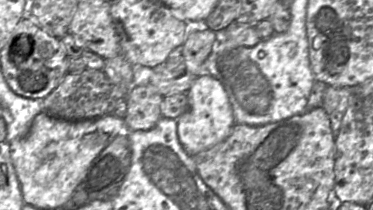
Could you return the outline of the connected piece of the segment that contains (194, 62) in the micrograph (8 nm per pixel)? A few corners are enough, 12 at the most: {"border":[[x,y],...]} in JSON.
{"border":[[209,29],[190,33],[182,56],[196,77],[211,53],[217,34]]}

